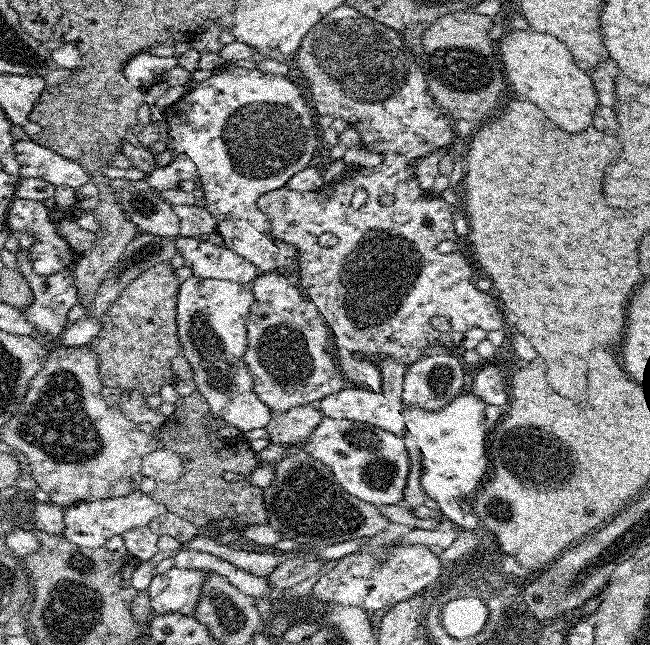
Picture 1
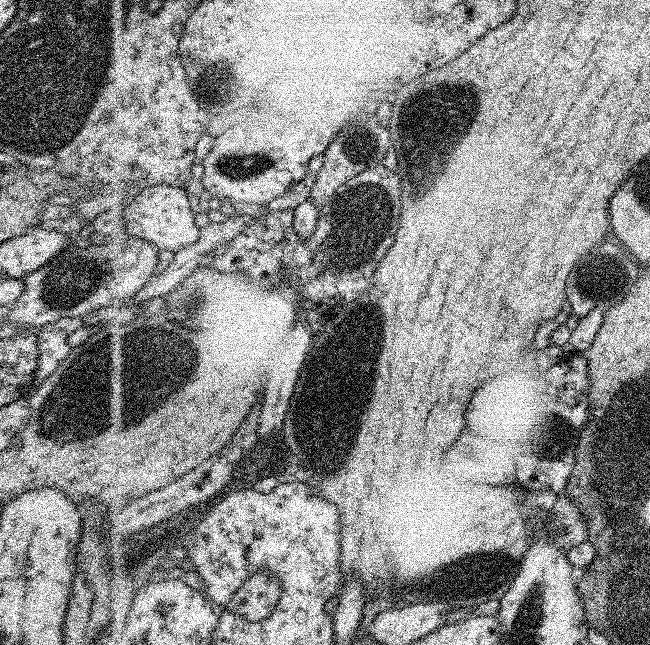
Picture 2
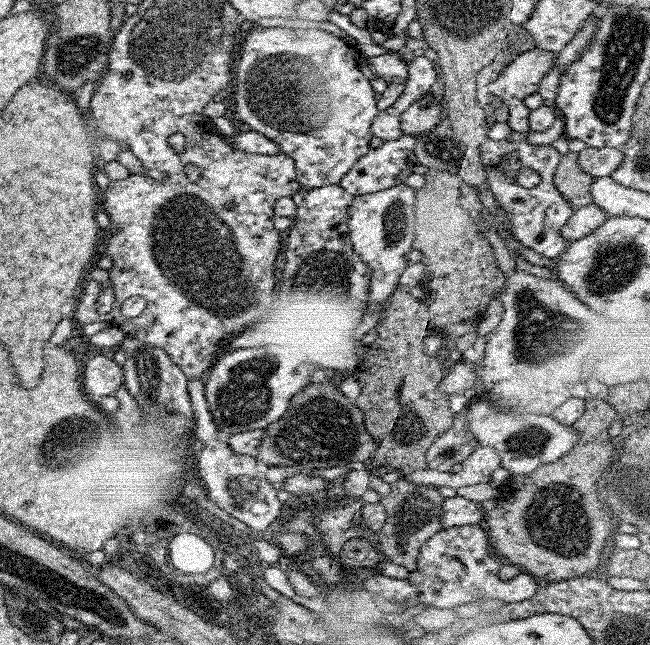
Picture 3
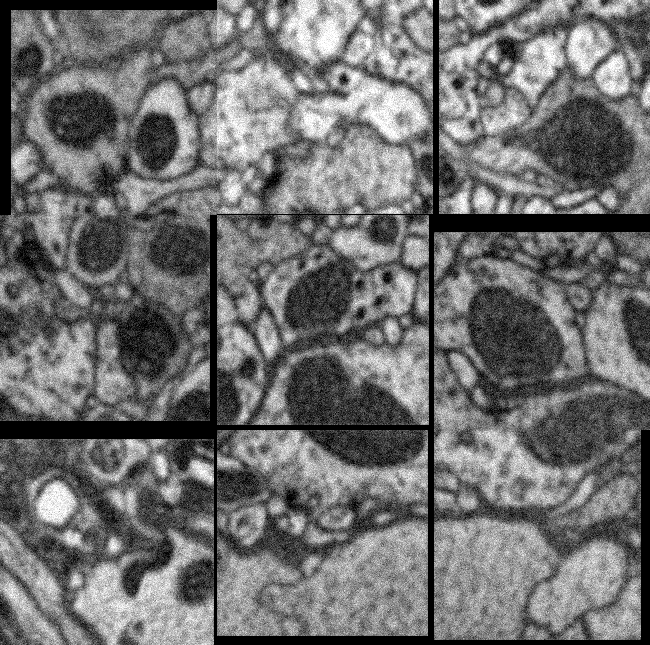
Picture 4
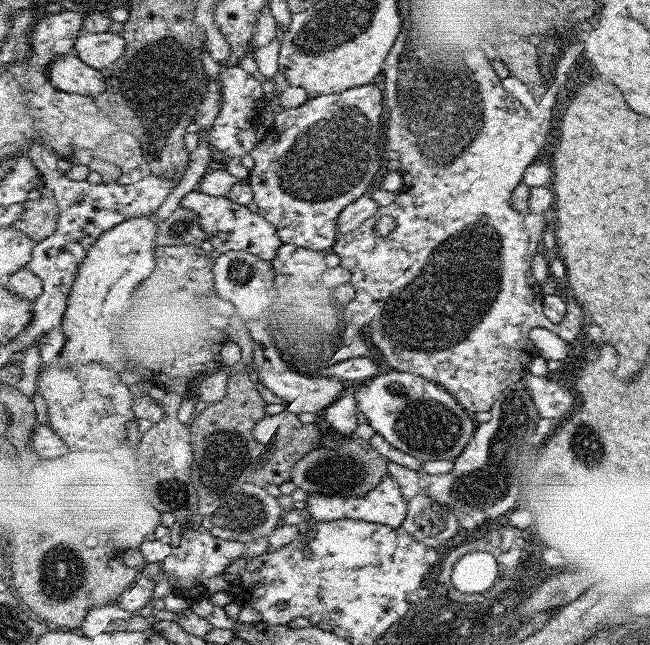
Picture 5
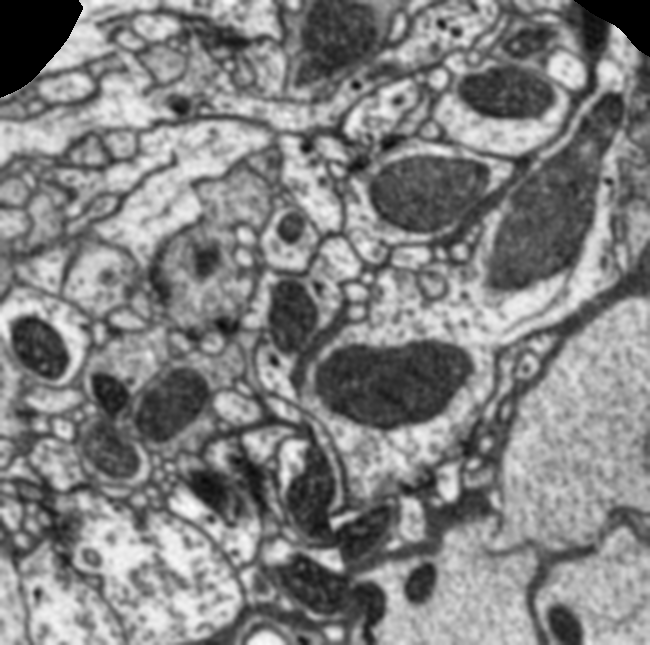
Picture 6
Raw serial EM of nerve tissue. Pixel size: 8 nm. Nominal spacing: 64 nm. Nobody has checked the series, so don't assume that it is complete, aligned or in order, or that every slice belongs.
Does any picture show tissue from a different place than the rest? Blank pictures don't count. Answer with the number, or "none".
2

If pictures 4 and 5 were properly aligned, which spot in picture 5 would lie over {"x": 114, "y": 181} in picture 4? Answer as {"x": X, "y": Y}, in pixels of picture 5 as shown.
{"x": 134, "y": 542}

